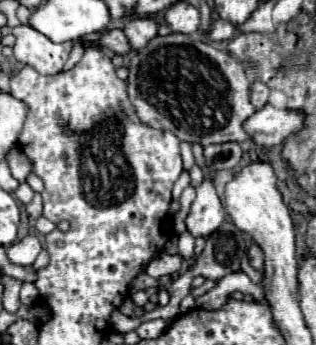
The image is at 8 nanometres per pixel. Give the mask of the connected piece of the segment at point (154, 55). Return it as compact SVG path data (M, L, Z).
M172 33L152 39L130 61L128 95L142 123L168 129L188 143L244 143L244 121L256 113L250 103L250 79L238 59L198 37Z

